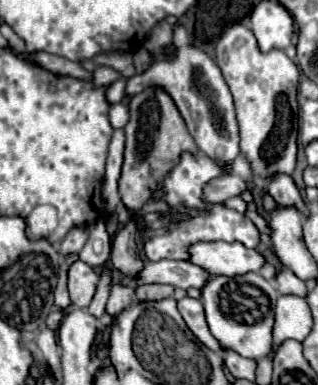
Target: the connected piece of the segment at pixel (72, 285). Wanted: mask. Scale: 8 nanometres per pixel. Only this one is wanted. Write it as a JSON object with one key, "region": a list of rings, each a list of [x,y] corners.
{"region":[[[79,260],[77,264],[73,264],[73,268],[69,268],[69,296],[73,306],[87,308],[95,296],[95,286],[97,272],[91,266]]]}

